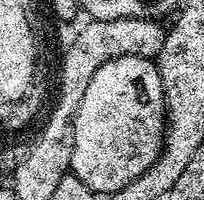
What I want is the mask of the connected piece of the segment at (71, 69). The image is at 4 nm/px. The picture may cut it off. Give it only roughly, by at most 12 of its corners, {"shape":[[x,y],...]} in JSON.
{"shape":[[87,19],[57,69],[62,120],[73,121],[106,56],[157,57],[157,19]]}

